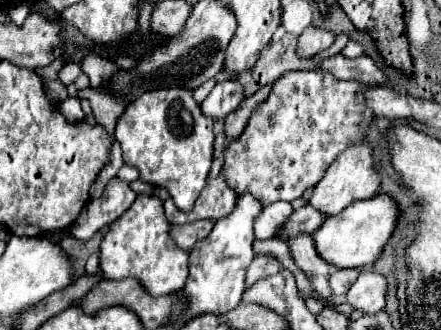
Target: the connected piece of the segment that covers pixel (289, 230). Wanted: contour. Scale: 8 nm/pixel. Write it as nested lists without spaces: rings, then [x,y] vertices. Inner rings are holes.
[[[306,204],[306,206],[302,206],[290,214],[290,218],[276,232],[276,238],[288,240],[288,238],[298,236],[302,232],[312,234],[312,230],[316,230],[320,226],[320,222],[324,222],[324,218],[326,216],[322,216],[318,210],[314,210],[310,204]]]

